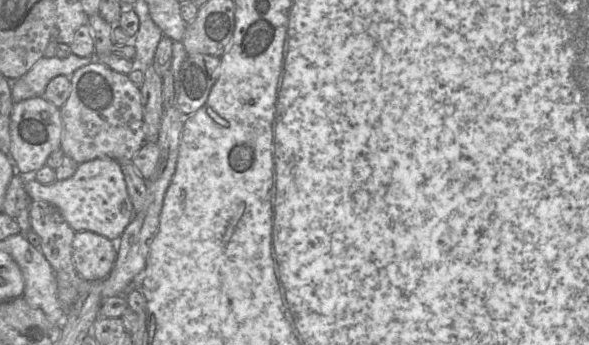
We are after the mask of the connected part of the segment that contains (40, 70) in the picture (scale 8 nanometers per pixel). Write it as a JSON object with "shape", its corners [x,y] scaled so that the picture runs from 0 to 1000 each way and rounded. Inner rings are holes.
{"shape":[[[119,157],[114,168],[107,171],[100,171],[95,162],[90,168],[73,162],[37,229],[56,264],[58,278],[73,278],[80,243],[90,226],[100,217],[121,223],[131,200],[158,177],[165,177],[158,159],[156,165],[134,165]]]}

